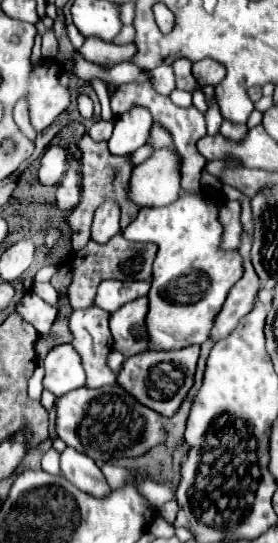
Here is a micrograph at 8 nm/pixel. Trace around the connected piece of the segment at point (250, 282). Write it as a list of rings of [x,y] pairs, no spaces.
[[[243,231],[241,234],[241,246],[239,246],[239,254],[243,254],[245,258],[245,274],[241,276],[241,280],[231,288],[223,310],[219,312],[219,316],[215,318],[215,326],[211,330],[211,338],[217,342],[221,338],[225,338],[229,334],[229,330],[233,330],[237,326],[237,322],[249,314],[249,310],[253,308],[253,302],[257,302],[257,294],[261,288],[261,282],[251,266],[249,260],[249,250],[252,247],[251,238]]]

